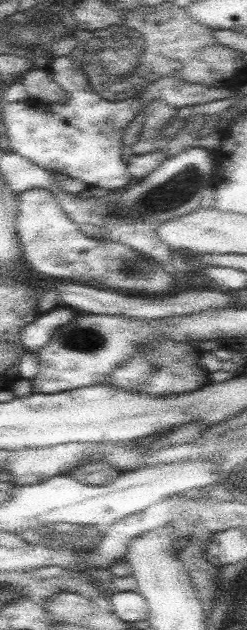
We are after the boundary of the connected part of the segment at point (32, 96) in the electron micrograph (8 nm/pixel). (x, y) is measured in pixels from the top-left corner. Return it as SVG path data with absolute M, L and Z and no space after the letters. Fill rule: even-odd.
M33 66L21 78L28 101L37 103L65 102L67 95L50 75L49 68Z

